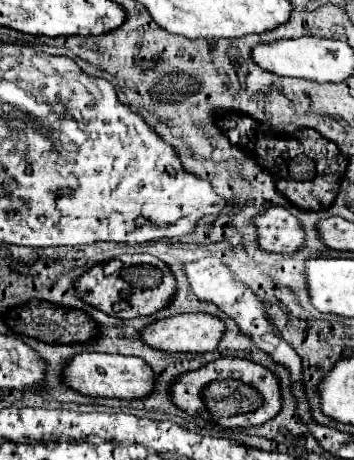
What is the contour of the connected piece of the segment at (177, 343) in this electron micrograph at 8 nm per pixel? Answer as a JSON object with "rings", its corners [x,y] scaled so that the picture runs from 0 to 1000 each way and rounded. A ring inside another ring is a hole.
{"rings":[[[500,683],[421,704],[398,735],[472,765],[602,765],[624,726],[636,726],[636,704],[602,683]]]}

